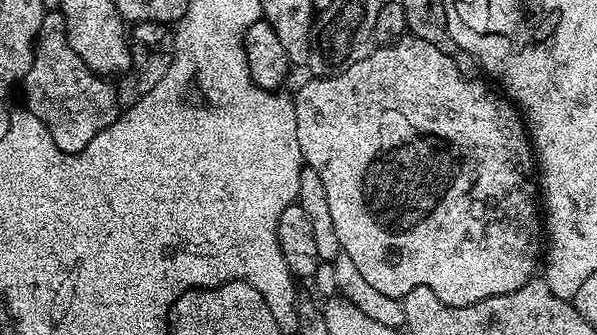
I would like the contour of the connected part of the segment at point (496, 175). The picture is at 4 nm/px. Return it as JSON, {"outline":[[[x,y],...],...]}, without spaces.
{"outline":[[[411,36],[399,38],[389,46],[377,45],[366,60],[358,60],[358,64],[346,68],[346,72],[329,78],[312,76],[309,79],[294,94],[298,148],[304,157],[305,167],[318,172],[322,180],[341,251],[354,260],[355,267],[362,272],[367,284],[385,296],[401,300],[414,292],[414,288],[430,288],[442,304],[469,306],[514,292],[522,288],[522,284],[533,281],[535,274],[532,273],[535,270],[537,273],[542,258],[542,214],[538,209],[538,186],[534,181],[534,151],[524,119],[503,93],[497,92],[491,85],[483,86],[483,81],[464,78],[451,54],[438,52],[434,44],[426,44],[426,40]]]}

